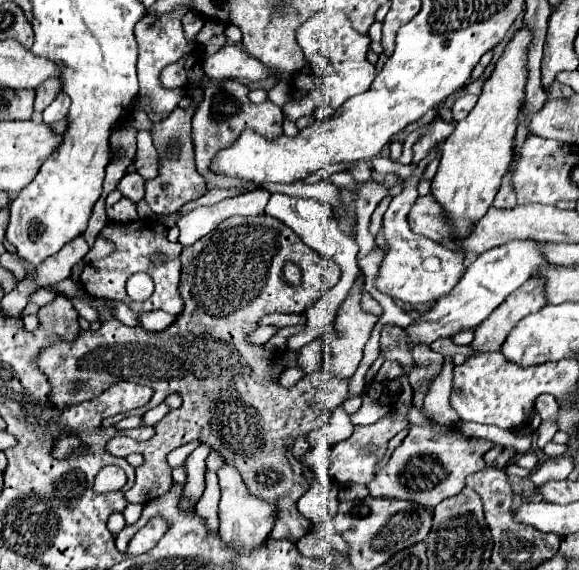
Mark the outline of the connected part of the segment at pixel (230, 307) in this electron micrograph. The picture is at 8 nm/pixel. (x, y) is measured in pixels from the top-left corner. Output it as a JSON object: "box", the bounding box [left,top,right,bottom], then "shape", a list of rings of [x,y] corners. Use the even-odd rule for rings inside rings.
{"box":[36,214,348,542],"shape":[[[266,214],[254,216],[254,218],[244,218],[244,216],[226,218],[194,246],[184,248],[180,260],[182,260],[180,294],[184,300],[184,312],[176,318],[176,322],[168,330],[146,332],[142,328],[130,328],[120,320],[116,320],[110,310],[106,309],[98,312],[101,320],[100,330],[80,332],[80,336],[74,342],[56,342],[54,346],[48,346],[44,354],[38,356],[36,362],[40,370],[46,372],[48,382],[52,384],[52,394],[50,394],[52,402],[56,402],[58,408],[66,408],[68,404],[74,404],[78,400],[84,402],[98,396],[102,390],[110,388],[118,380],[130,380],[130,382],[138,382],[154,388],[152,400],[146,406],[130,412],[130,414],[142,416],[150,408],[164,402],[170,392],[180,394],[184,400],[182,408],[178,408],[176,412],[168,412],[158,424],[154,424],[156,434],[148,442],[136,442],[128,436],[114,436],[108,440],[106,444],[108,454],[126,458],[132,453],[138,453],[144,458],[145,464],[136,468],[136,482],[126,492],[126,500],[130,504],[146,504],[162,496],[172,482],[172,468],[168,466],[166,456],[182,444],[188,444],[192,440],[202,440],[204,444],[210,444],[212,450],[220,450],[224,460],[228,464],[234,464],[242,472],[244,482],[248,484],[248,490],[252,494],[266,500],[274,500],[278,504],[280,514],[270,536],[290,538],[292,542],[298,542],[309,531],[310,521],[298,512],[296,502],[310,488],[310,480],[302,476],[300,462],[294,462],[294,470],[292,470],[290,460],[286,458],[286,446],[290,446],[290,436],[292,436],[290,422],[298,423],[298,436],[308,434],[310,430],[322,428],[328,422],[332,408],[344,402],[348,394],[348,380],[338,380],[338,378],[332,378],[330,374],[314,372],[304,376],[296,386],[288,390],[280,388],[278,380],[270,380],[270,372],[276,358],[264,358],[262,356],[264,348],[250,346],[246,342],[246,336],[258,328],[258,320],[264,314],[272,314],[272,312],[304,314],[322,294],[326,294],[326,290],[338,284],[340,268],[334,262],[320,258],[320,254],[308,248],[288,226],[284,226],[280,220],[274,220],[272,216],[266,216]],[[288,260],[298,262],[302,266],[302,282],[298,286],[288,284],[282,276],[282,266]],[[228,432],[250,432],[250,436],[232,438],[228,436]]]}

